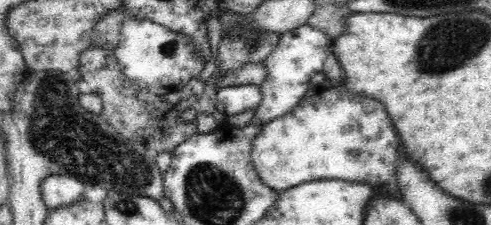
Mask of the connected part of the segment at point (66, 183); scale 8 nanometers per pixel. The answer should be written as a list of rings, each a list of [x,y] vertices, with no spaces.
[[[57,175],[46,177],[41,185],[42,197],[49,209],[68,208],[77,204],[84,196],[84,182],[72,176]]]

